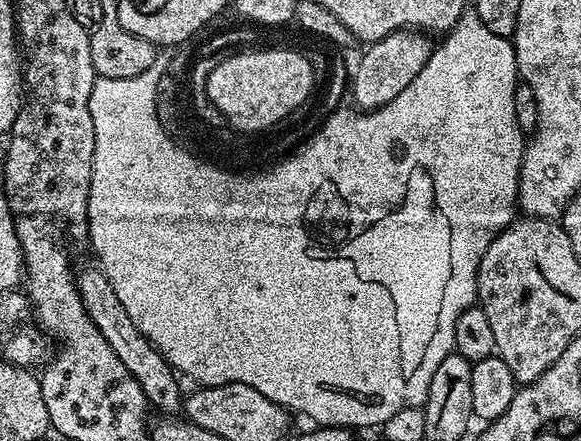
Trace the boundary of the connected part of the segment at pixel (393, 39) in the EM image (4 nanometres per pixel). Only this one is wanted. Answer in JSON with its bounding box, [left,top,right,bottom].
[350,29,434,112]

